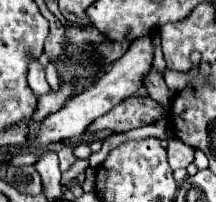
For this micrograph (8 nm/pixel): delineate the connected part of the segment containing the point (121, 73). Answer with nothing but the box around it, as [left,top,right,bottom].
[33,36,153,144]

